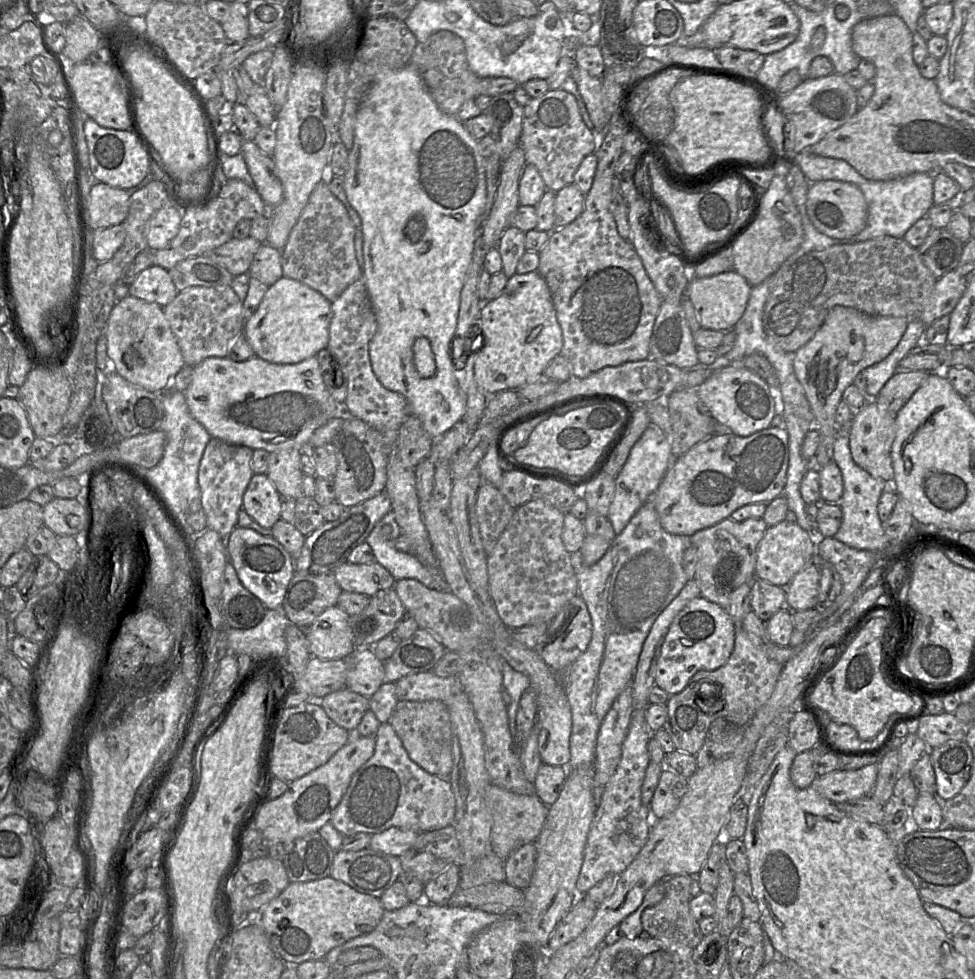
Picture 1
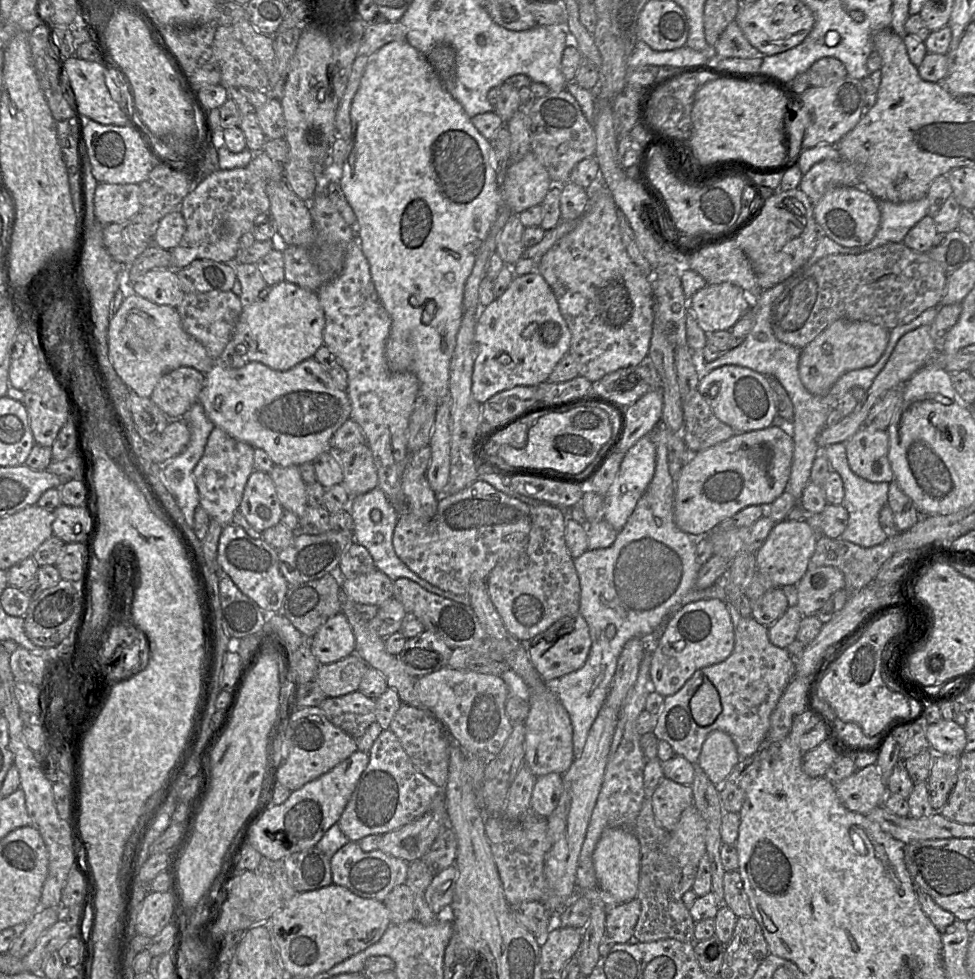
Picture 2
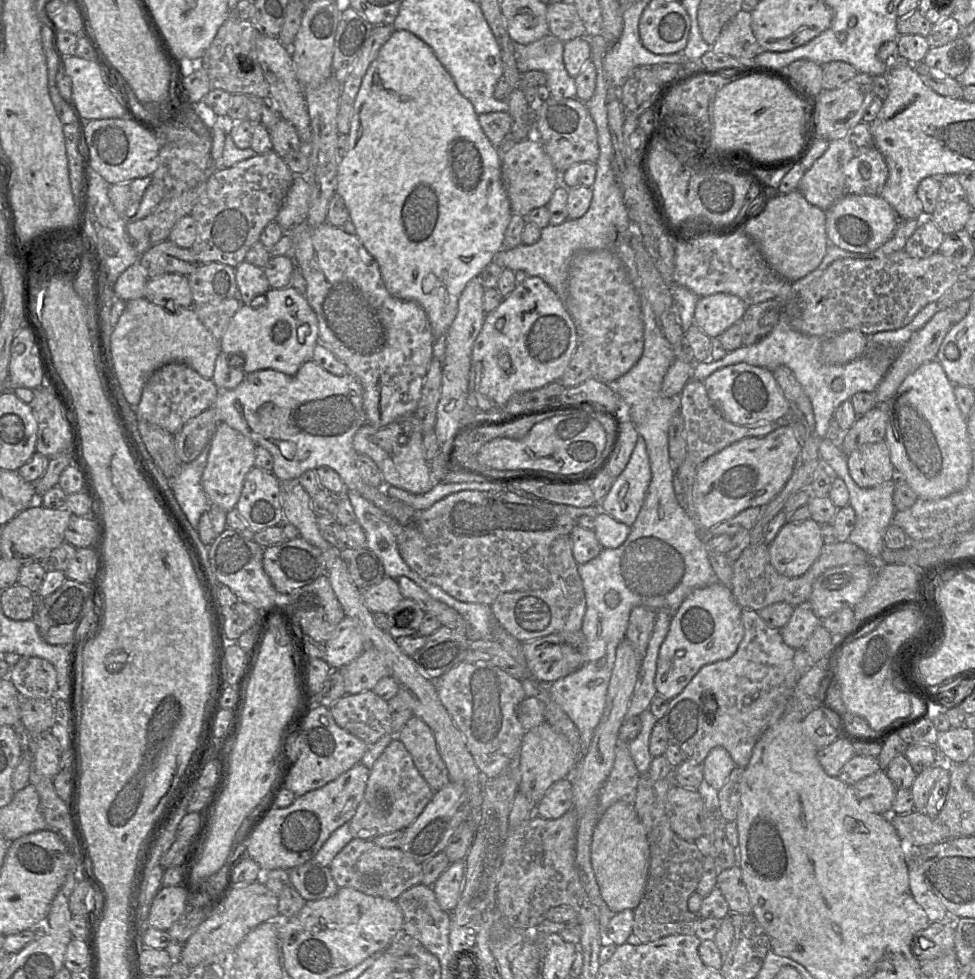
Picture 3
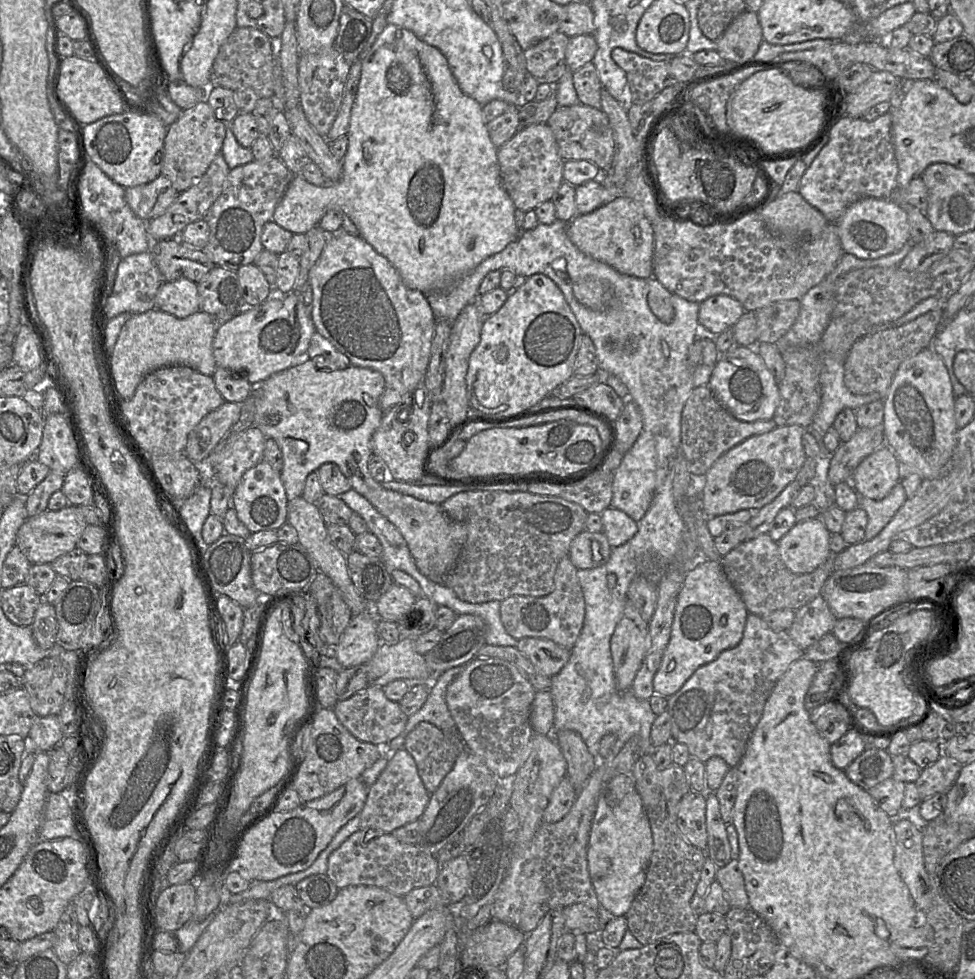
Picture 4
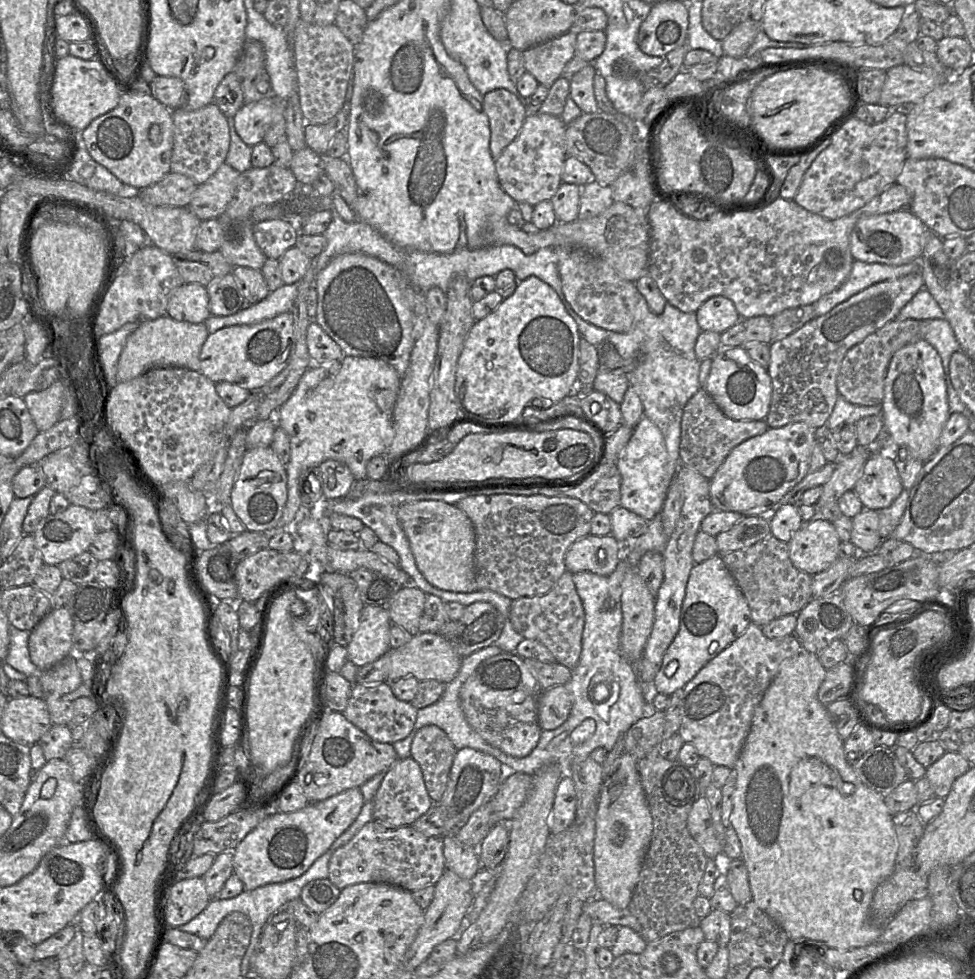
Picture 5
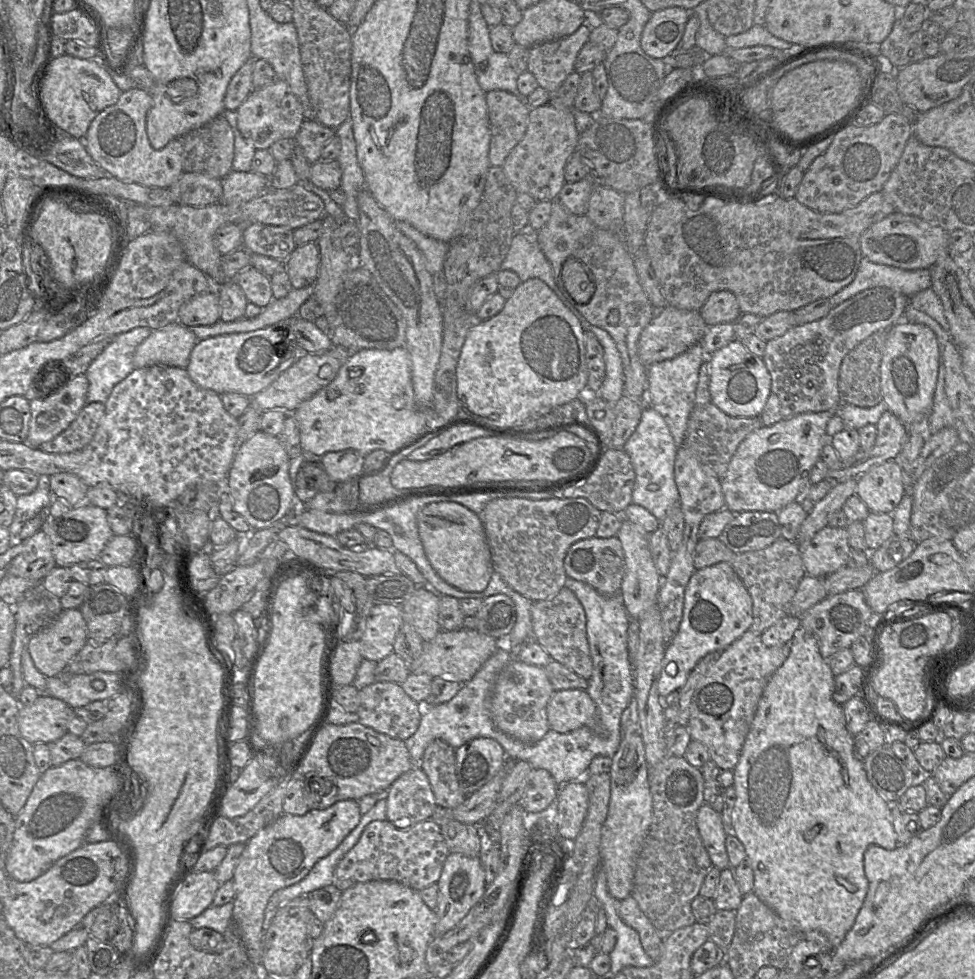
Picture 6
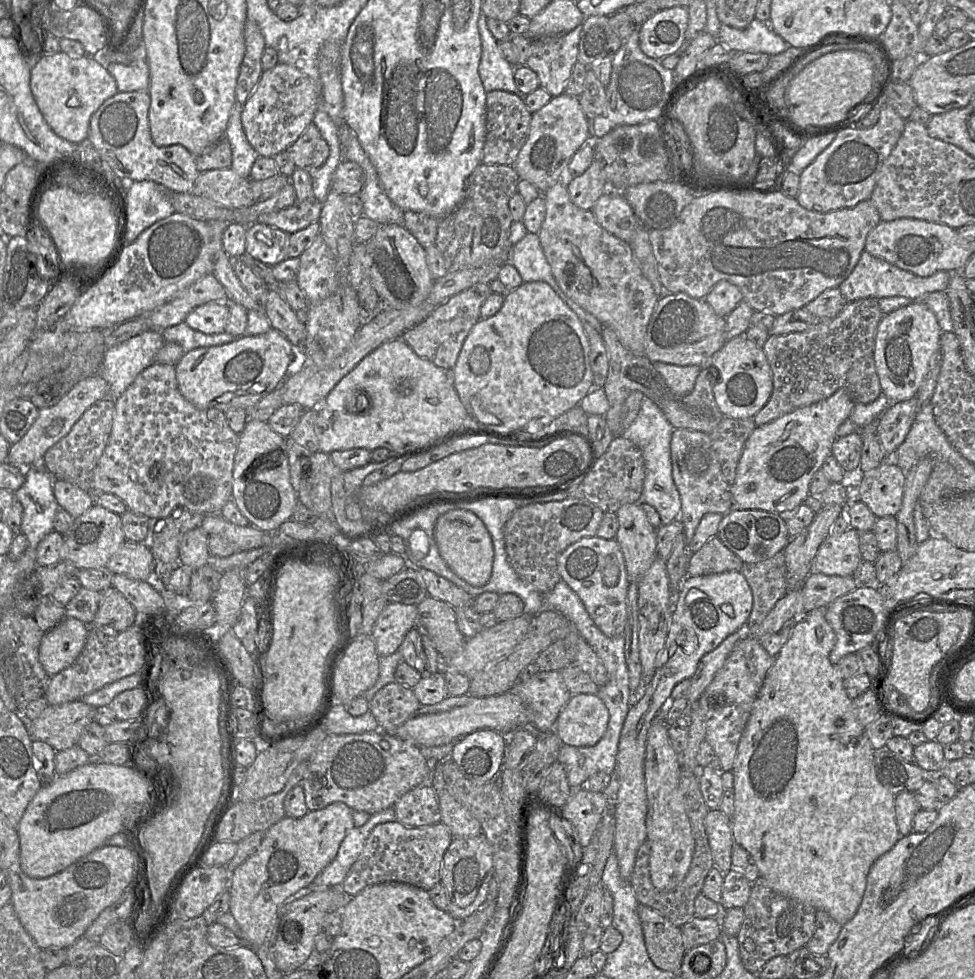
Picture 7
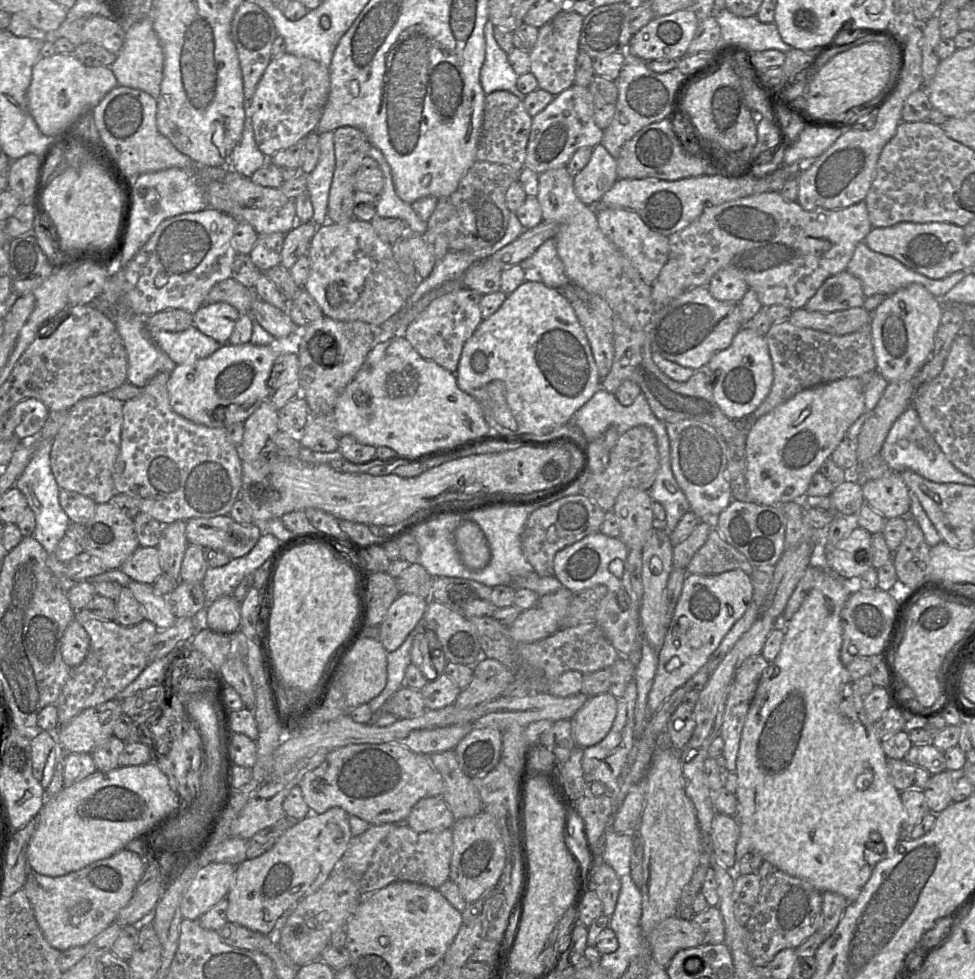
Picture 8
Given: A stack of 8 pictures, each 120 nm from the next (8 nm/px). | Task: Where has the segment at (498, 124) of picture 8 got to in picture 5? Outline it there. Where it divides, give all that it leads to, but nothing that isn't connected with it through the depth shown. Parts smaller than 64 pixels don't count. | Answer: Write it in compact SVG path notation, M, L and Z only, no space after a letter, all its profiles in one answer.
M495 89L483 96L483 109L489 120L489 149L493 160L516 138L524 120L525 107L506 89Z

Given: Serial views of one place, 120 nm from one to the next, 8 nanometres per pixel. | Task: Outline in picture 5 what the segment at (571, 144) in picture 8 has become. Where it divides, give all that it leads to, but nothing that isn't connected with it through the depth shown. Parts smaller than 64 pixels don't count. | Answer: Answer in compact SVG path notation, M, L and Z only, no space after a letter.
M540 114L526 117L516 138L503 150L495 161L495 171L501 188L515 203L525 202L532 206L550 201L562 183L564 162L567 158L565 132L567 125L560 117Z

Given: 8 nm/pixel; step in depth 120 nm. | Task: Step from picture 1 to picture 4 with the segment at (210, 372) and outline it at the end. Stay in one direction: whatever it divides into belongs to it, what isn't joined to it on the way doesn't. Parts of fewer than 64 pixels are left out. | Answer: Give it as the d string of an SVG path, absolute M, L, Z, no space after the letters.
M305 356L297 365L252 385L250 396L253 396L255 405L252 427L258 428L265 438L272 438L281 450L283 467L280 478L288 501L302 495L305 480L311 472L317 471L324 463L335 463L350 481L352 489L365 497L397 527L419 571L435 583L444 583L448 573L455 567L466 542L465 527L450 519L439 504L385 489L372 478L368 469L368 460L373 454L372 436L380 426L384 414L378 405L384 389L384 377L375 370L350 365L343 370L322 371L317 369L313 360Z

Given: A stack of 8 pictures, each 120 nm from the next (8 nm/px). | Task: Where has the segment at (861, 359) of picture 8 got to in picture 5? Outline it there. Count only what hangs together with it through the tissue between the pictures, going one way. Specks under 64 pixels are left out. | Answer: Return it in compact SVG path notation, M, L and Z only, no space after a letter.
M921 272L875 283L836 305L828 313L808 321L783 339L771 342L767 372L771 378L772 396L769 412L765 418L767 425L770 428L779 428L790 423L804 422L815 429L824 425L838 398L836 378L846 352L866 336L894 320L900 310L922 288L924 281Z

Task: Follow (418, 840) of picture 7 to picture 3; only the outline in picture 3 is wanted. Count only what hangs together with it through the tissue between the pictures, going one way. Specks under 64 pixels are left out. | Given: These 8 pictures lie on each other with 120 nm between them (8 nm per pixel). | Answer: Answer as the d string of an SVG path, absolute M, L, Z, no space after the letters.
M354 838L332 860L331 875L339 888L352 887L367 895L396 900L403 892L421 884L421 863L400 848L381 848L373 840Z

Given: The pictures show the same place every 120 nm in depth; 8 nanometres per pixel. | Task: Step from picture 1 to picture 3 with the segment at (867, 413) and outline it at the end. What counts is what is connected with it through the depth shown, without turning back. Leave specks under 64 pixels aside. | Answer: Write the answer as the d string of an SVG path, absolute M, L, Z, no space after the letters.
M886 440L861 445L847 457L847 463L851 477L861 488L877 486L896 476Z

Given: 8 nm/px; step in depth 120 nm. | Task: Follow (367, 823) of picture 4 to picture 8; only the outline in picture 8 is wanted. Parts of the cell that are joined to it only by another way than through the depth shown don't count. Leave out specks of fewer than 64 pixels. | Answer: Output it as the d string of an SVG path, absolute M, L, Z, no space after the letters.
M441 796L419 800L406 820L408 826L416 832L439 832L450 829L456 821Z

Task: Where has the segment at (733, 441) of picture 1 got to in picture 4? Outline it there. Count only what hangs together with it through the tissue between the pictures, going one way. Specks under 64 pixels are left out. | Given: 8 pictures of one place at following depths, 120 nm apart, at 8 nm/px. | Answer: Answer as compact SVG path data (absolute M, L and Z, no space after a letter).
M800 425L777 426L773 430L747 438L721 455L704 476L700 505L706 517L739 510L759 510L772 502L795 480L807 456L802 444L806 429Z

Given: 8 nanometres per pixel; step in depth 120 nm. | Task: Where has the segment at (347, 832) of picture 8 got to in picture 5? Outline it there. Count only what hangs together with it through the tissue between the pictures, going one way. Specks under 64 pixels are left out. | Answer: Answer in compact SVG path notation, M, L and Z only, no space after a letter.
M351 788L305 808L291 812L275 812L261 821L233 851L233 872L243 882L244 890L253 890L271 883L285 882L304 874L357 819L365 800L361 789Z

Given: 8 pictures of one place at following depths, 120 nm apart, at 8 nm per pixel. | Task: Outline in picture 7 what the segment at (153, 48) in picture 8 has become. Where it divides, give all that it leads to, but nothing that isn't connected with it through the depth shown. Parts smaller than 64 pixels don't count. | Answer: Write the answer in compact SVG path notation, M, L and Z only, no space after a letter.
M145 47L135 48L130 54L132 55L133 60L130 65L110 62L105 63L105 68L115 79L119 92L148 91L150 85L150 73Z

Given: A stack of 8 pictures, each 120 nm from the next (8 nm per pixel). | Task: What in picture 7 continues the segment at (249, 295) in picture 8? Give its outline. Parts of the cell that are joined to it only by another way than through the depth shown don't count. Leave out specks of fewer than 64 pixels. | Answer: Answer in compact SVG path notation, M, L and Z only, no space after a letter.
M213 274L205 275L170 301L142 317L151 329L163 329L183 322L197 306L208 302L227 302L226 291Z

